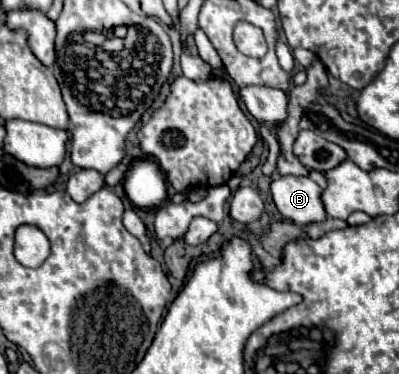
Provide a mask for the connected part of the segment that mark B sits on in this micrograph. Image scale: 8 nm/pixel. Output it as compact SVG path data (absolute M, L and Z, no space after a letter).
M277 177L271 195L279 213L295 225L311 225L327 219L321 187L309 177Z

